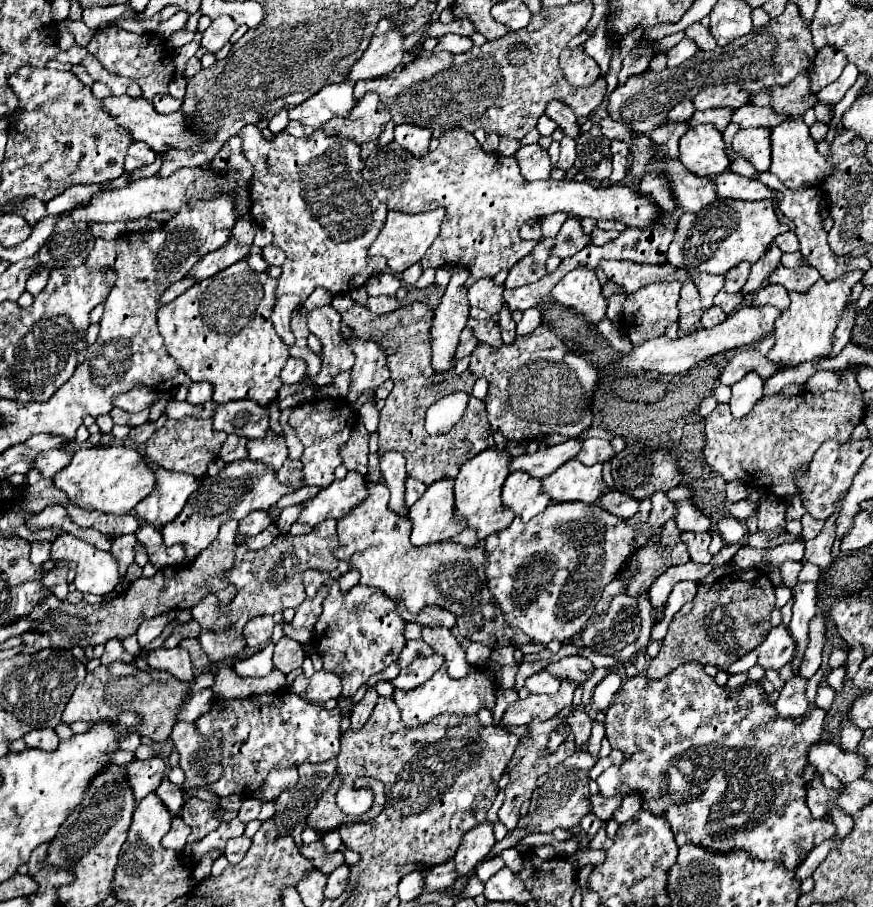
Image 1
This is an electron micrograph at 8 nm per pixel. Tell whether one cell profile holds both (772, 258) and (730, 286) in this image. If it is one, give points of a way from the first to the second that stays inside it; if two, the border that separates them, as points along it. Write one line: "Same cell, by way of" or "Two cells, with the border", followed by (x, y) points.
Two cells, with the border (741, 292), (741, 289), (745, 286), (745, 283), (748, 281), (752, 264)

